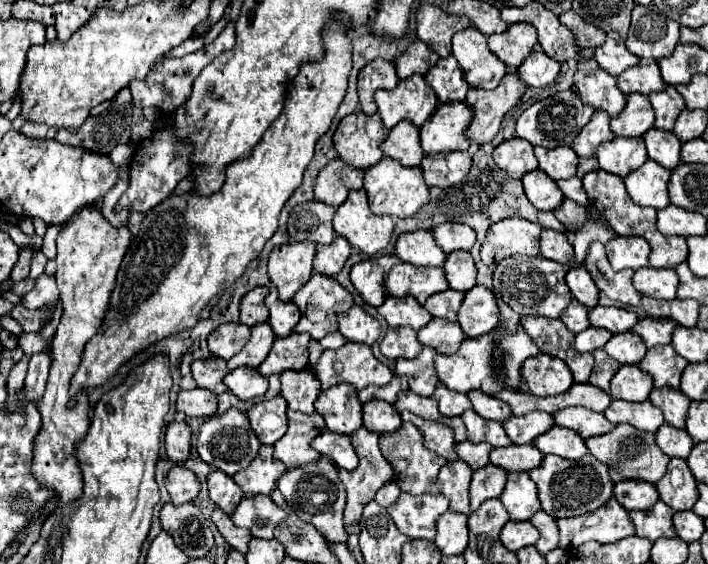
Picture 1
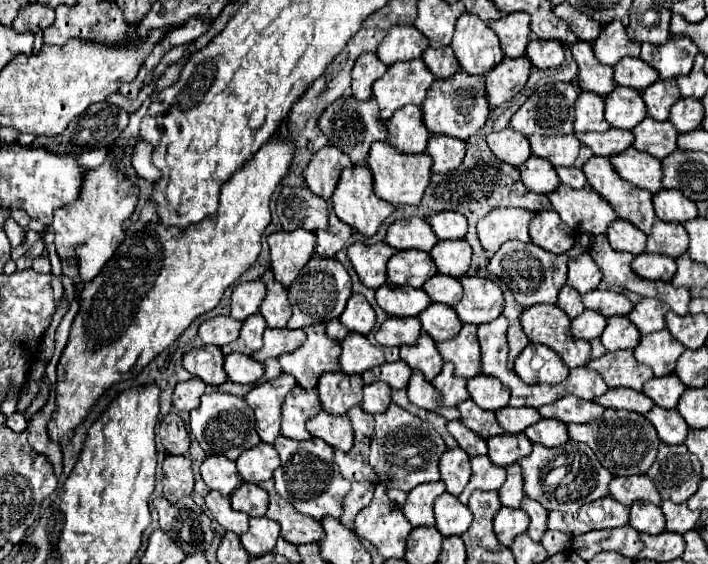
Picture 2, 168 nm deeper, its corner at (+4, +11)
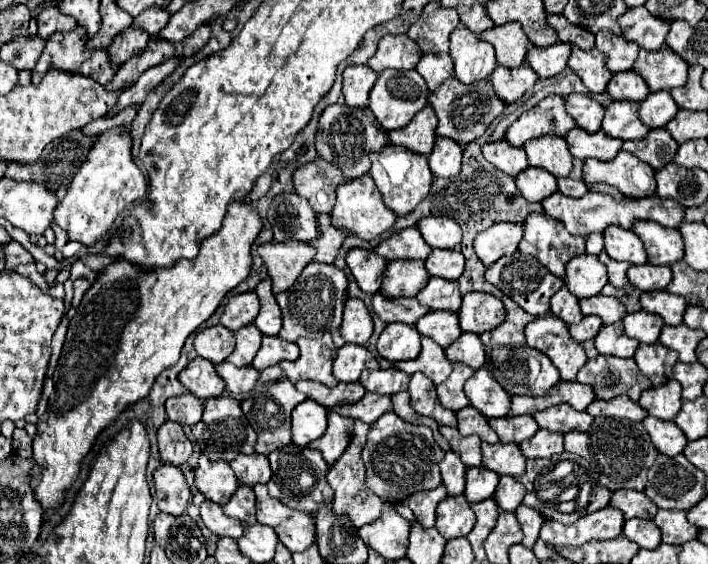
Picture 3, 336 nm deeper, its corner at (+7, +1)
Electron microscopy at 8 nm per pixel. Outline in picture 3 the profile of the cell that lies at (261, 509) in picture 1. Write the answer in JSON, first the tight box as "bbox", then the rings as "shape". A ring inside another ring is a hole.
{"bbox":[223,486,257,524],"shape":[[[239,486],[235,490],[235,494],[231,496],[231,500],[223,506],[223,512],[229,518],[235,518],[243,524],[255,524],[257,516],[255,516],[255,494],[253,488],[249,486]]]}

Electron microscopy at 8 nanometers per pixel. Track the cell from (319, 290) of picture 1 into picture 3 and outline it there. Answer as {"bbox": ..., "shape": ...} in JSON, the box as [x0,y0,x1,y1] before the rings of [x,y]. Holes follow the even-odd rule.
{"bbox":[277,262,347,342],"shape":[[[309,262],[297,282],[277,296],[283,312],[283,328],[279,338],[295,342],[297,338],[321,338],[325,332],[339,328],[343,306],[347,300],[347,278],[345,272],[333,264]]]}

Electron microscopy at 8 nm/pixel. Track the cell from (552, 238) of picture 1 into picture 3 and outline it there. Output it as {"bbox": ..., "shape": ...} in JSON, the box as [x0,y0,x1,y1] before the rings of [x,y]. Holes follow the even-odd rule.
{"bbox":[519,214,585,278],"shape":[[[529,214],[523,224],[525,236],[519,244],[521,252],[537,258],[551,274],[563,278],[569,258],[585,252],[585,238],[571,236],[561,222],[545,214]]]}

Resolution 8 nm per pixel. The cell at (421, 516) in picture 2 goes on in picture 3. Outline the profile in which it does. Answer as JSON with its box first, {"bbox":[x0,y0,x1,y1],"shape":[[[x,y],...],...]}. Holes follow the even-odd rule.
{"bbox":[405,486,447,528],"shape":[[[437,486],[433,490],[425,490],[425,492],[417,492],[413,496],[409,496],[405,500],[405,504],[413,510],[415,520],[425,528],[433,528],[435,526],[435,508],[437,504],[447,496],[445,486]]]}

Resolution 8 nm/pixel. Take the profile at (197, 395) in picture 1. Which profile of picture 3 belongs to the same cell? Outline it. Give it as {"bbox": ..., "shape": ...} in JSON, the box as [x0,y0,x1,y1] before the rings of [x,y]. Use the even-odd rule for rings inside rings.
{"bbox":[165,392,203,424],"shape":[[[191,392],[181,394],[181,396],[173,396],[167,400],[165,404],[167,408],[167,418],[177,422],[177,424],[197,424],[201,414],[203,414],[203,400],[195,398]]]}

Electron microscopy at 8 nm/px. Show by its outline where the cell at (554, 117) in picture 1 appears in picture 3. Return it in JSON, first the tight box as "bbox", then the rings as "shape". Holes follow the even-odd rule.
{"bbox":[505,96,575,146],"shape":[[[547,96],[509,126],[505,140],[511,146],[523,146],[531,138],[539,138],[545,134],[565,136],[573,128],[575,122],[565,110],[563,96]]]}

